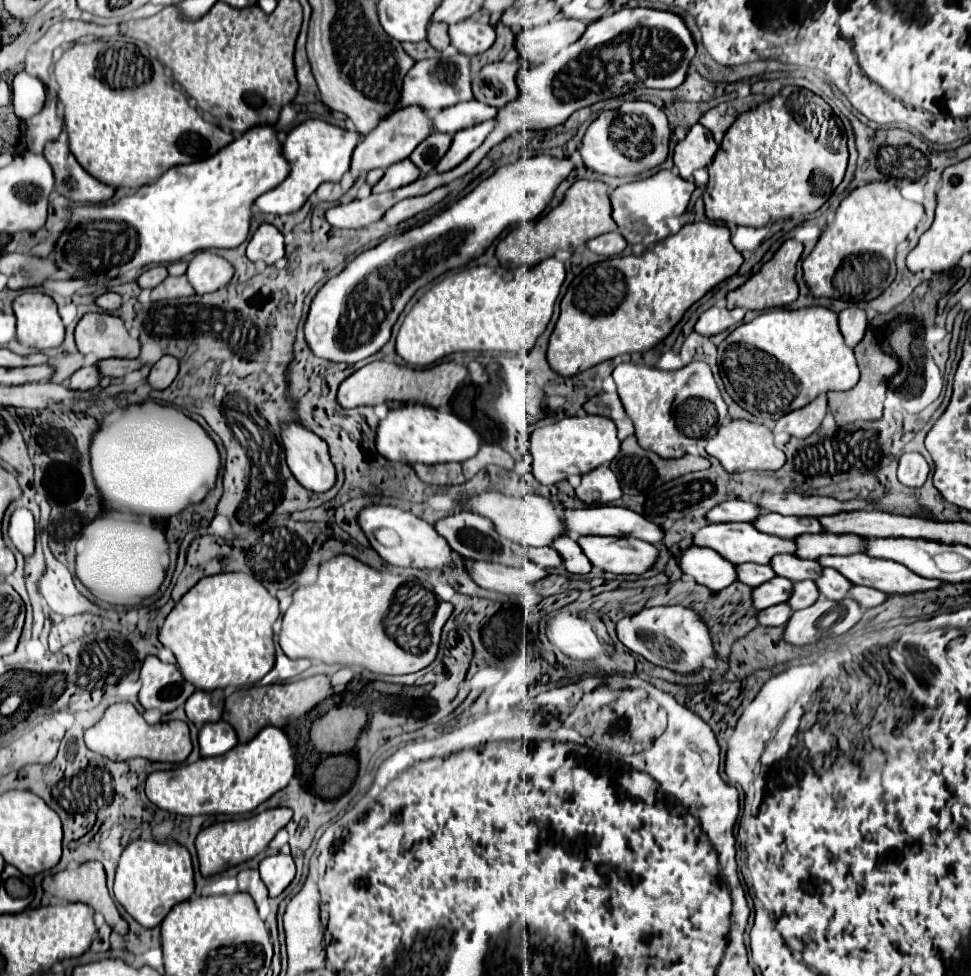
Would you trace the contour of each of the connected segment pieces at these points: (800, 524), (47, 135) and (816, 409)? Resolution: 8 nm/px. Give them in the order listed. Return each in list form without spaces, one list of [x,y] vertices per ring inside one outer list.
[[[767,512],[767,514],[761,514],[757,520],[753,520],[751,524],[759,532],[789,538],[789,540],[793,540],[795,536],[805,534],[805,532],[823,532],[819,520],[811,518],[811,516],[799,518],[799,516],[781,516],[781,514]]]
[[[49,96],[43,110],[29,118],[25,122],[27,126],[27,146],[29,150],[33,152],[43,152],[43,146],[49,142],[49,140],[55,140],[61,130],[63,130],[63,120],[57,116],[57,104],[55,104],[55,98]]]
[[[821,394],[807,406],[783,416],[777,428],[789,432],[795,438],[805,438],[805,436],[811,436],[811,432],[815,432],[821,426],[825,412],[827,412],[827,398],[825,394]]]

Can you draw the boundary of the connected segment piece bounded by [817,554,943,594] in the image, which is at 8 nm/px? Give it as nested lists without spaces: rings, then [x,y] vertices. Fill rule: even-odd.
[[[863,554],[857,556],[821,556],[821,560],[817,560],[821,566],[825,568],[833,568],[837,572],[841,572],[851,584],[863,584],[863,586],[871,586],[877,588],[885,594],[909,594],[909,592],[921,592],[921,590],[933,590],[939,588],[943,582],[941,580],[929,580],[929,578],[921,578],[915,572],[911,572],[909,568],[905,568],[903,564],[897,564],[893,560],[881,560],[881,558],[869,558]]]

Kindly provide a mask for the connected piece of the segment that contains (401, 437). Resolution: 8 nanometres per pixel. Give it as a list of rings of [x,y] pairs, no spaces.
[[[407,404],[395,410],[389,410],[387,418],[383,418],[377,426],[377,452],[393,462],[407,464],[441,464],[441,462],[465,462],[473,458],[481,446],[479,434],[459,420],[451,412],[439,412],[435,408],[427,408],[421,404]]]

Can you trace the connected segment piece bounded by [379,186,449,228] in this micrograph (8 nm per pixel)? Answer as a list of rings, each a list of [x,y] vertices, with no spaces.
[[[441,186],[429,194],[423,194],[423,196],[417,196],[417,198],[407,198],[407,200],[401,200],[397,202],[393,208],[389,208],[385,212],[385,216],[379,220],[379,224],[383,226],[397,226],[399,222],[407,220],[407,218],[413,218],[415,214],[431,208],[433,204],[437,204],[439,200],[443,200],[447,196],[447,186]]]

